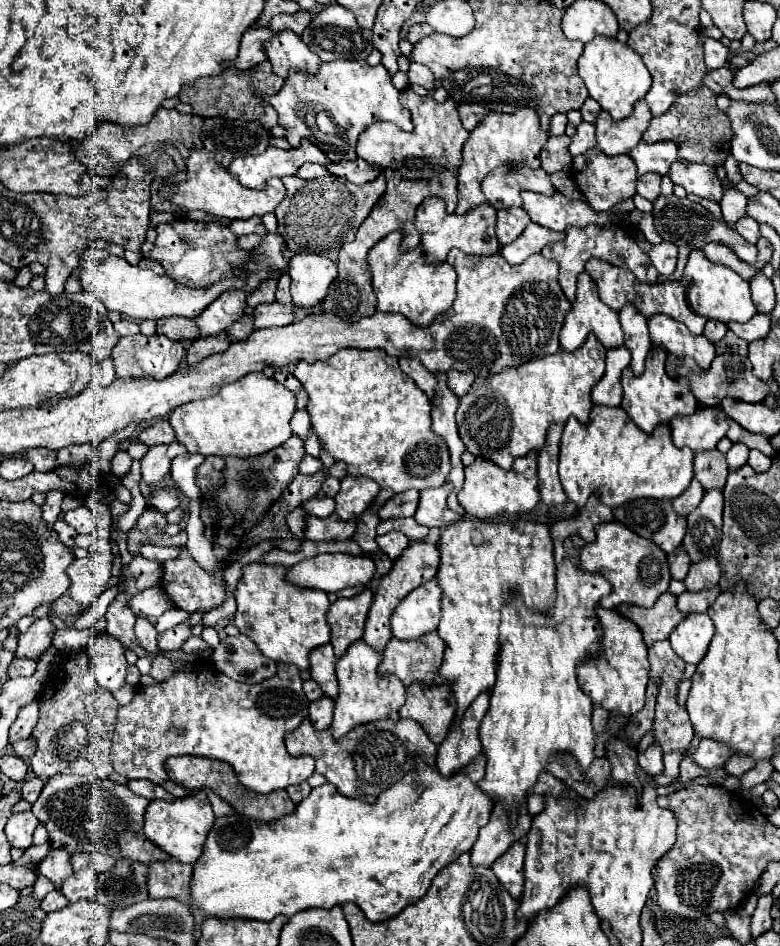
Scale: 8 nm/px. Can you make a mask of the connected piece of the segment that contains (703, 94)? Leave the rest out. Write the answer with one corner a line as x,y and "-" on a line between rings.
707,86
691,90
663,114
663,116
653,116
649,128
643,134
643,140
647,144
671,140
679,146
679,156
687,158
689,162
699,162
699,164
709,164
709,166
723,166
725,158
729,156
729,144
731,144
731,124
729,118
717,108
715,104
715,92
711,92

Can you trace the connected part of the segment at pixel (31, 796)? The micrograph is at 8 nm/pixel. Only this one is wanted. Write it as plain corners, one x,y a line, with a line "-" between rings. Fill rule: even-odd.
37,776
27,778
27,780
23,782
23,790
21,790
23,800
27,800
27,802
31,802
31,804
33,804
33,802
37,800
37,796
39,796
41,788
43,788
43,780
41,780
41,778
37,778

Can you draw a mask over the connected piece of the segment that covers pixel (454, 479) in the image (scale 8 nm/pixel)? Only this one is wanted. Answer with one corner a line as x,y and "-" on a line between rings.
443,372
435,374
435,378
439,380
439,386
435,388
435,404
433,404
433,432
443,436
447,446
449,446
449,452
451,452
451,462
453,462
453,468
451,468
451,474
449,474
449,482
455,486
451,496
449,496
449,508
459,512
459,514
465,514
465,510
459,506
457,502
457,492
461,490
463,486
463,464
461,464
461,454
465,452
465,444
461,442
459,434
457,434
457,424
455,424
455,412
457,412
457,406
459,406
459,398
455,396
455,392
451,392
447,388
447,376

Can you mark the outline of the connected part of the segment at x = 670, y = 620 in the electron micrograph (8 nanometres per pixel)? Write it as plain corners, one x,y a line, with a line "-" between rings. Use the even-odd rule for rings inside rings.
669,592
659,596
655,606
651,606
651,608
621,604
617,610
625,616
637,618
637,624
643,632
647,646
653,646
653,642
657,642
657,640
667,640
671,630
685,618
685,614
677,610
677,596
673,596

